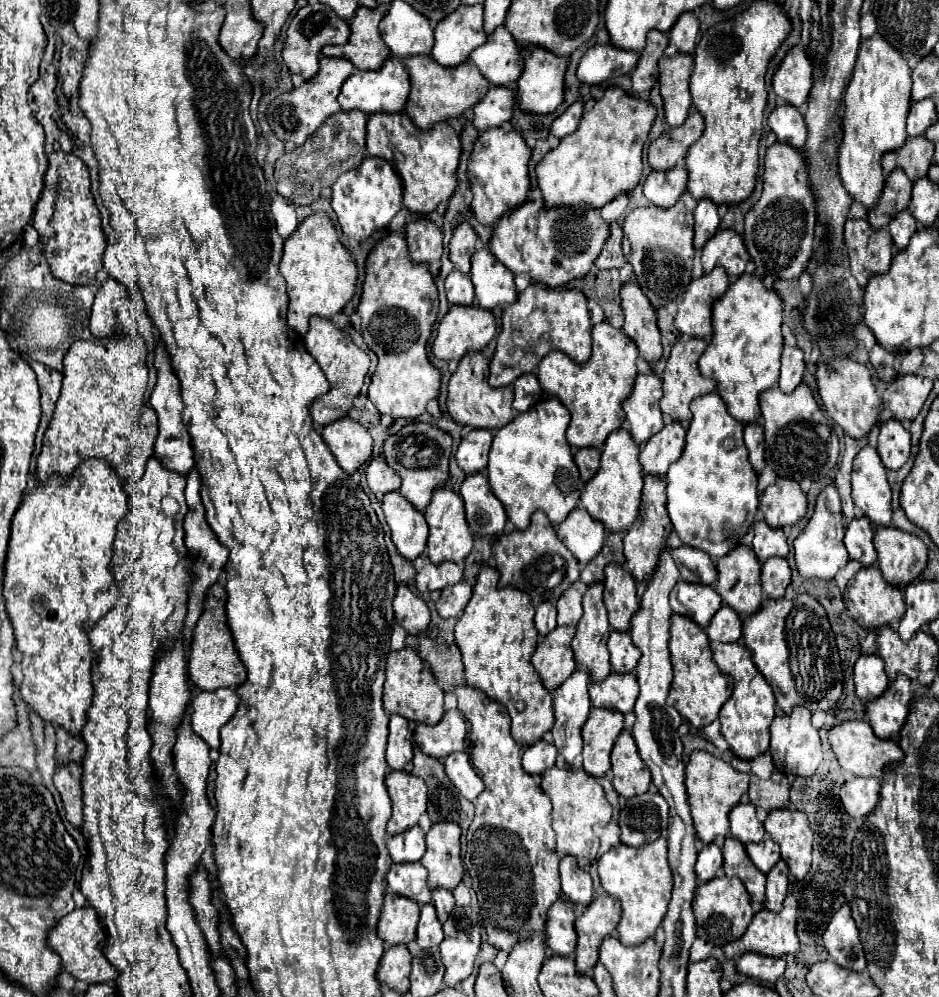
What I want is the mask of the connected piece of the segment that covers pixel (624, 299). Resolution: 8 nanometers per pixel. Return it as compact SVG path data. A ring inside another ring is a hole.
M634 278L622 284L620 306L626 318L622 330L636 342L640 356L646 362L660 360L662 344L660 344L660 330L656 326L656 314Z

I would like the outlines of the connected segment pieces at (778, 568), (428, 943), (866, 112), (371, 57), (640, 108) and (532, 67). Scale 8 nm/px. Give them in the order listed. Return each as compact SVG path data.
M768 558L762 564L762 590L768 598L782 598L790 584L790 566L786 558Z
M424 904L420 908L420 922L418 922L418 930L416 930L416 944L422 950L428 950L428 948L436 948L442 940L444 940L442 924L436 920L436 910L432 908L432 904Z
M880 34L862 40L860 50L858 50L858 58L856 58L856 66L848 84L848 90L844 94L844 118L842 118L842 142L838 148L838 174L840 180L846 188L846 192L852 196L854 202L864 204L866 210L874 208L882 188L884 188L884 172L882 172L882 154L892 152L896 148L902 148L906 142L906 116L908 116L908 108L910 108L910 86L912 86L912 78L910 78L912 70L908 68L904 56L900 56L900 52L896 52L896 48L892 48L886 40L880 40Z
M382 4L374 10L360 6L350 22L352 34L344 46L344 54L358 70L378 70L384 60L390 58L388 46L378 32L378 22L388 12L388 8L388 4Z
M614 86L604 92L592 110L584 112L584 118L582 110L584 104L574 102L562 116L552 122L550 132L562 140L558 148L550 150L536 166L538 188L542 190L548 208L580 204L582 200L594 208L602 208L618 194L634 190L642 176L642 148L656 120L656 106Z
M534 46L534 52L524 48L524 72L518 80L520 110L530 114L550 114L564 102L564 74L568 68L568 58L556 56L554 52Z

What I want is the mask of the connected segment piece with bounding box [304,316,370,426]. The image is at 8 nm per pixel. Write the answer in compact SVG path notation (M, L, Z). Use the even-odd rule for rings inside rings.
M312 316L310 320L310 330L304 336L304 346L306 350L312 354L312 358L318 362L318 366L322 368L324 376L330 382L330 390L328 394L320 396L312 408L312 420L316 426L326 426L332 424L334 420L340 420L344 416L348 416L348 410L354 406L354 398L360 394L360 388L364 384L364 378L368 374L370 368L370 358L364 350L360 350L346 332L338 330L330 320L324 320L320 316Z

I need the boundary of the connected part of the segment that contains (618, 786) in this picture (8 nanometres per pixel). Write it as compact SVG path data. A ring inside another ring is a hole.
M622 730L620 736L616 738L610 754L610 762L614 774L612 784L620 796L632 798L648 790L652 782L652 774L648 766L642 762L642 758L638 756L638 748L628 730Z

